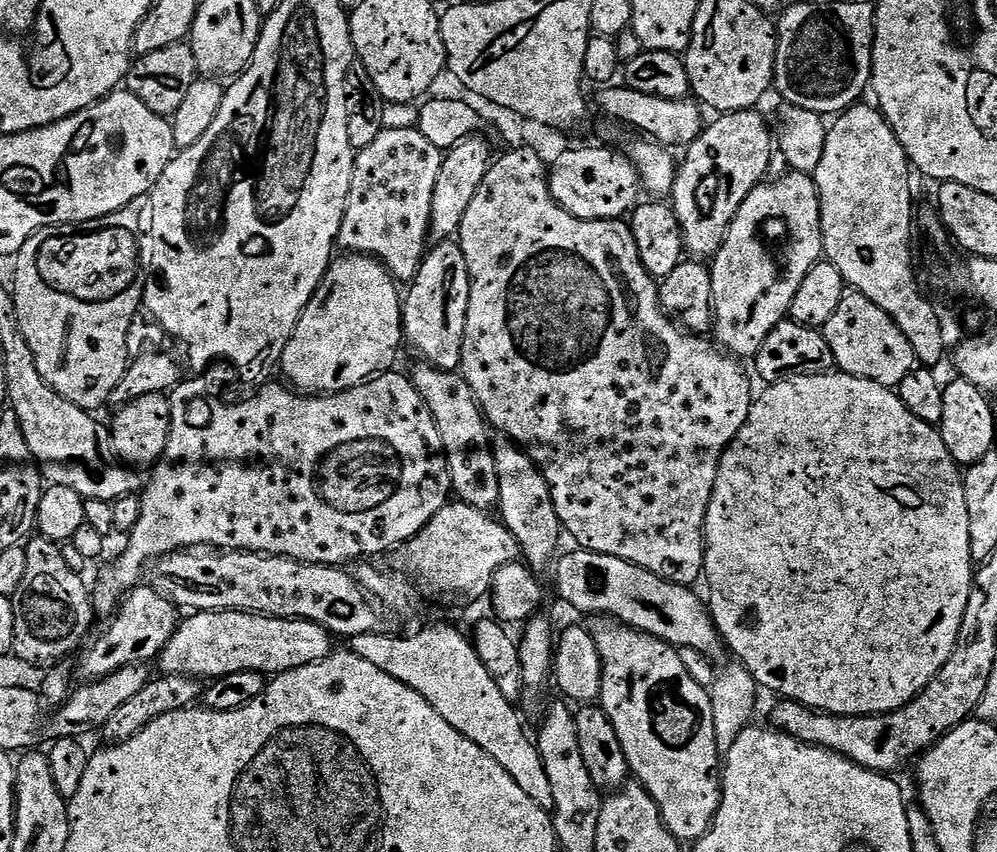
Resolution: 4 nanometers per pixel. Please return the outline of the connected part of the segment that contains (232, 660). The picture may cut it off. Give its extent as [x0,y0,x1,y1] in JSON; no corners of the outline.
[158,610,334,678]

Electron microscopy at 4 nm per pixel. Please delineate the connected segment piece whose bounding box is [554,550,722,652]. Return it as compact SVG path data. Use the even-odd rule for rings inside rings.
M575 551L565 556L563 553L554 564L556 592L570 607L580 612L609 612L613 621L665 640L677 650L689 648L692 652L704 652L707 648L721 647L712 614L705 601L692 593L691 587L671 584L650 574L650 570L642 570L610 554Z

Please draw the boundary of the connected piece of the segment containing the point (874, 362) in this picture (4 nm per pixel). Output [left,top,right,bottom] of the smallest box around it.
[822,290,918,389]

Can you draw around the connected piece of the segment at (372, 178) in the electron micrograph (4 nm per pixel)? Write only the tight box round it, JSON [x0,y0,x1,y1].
[339,127,444,282]

